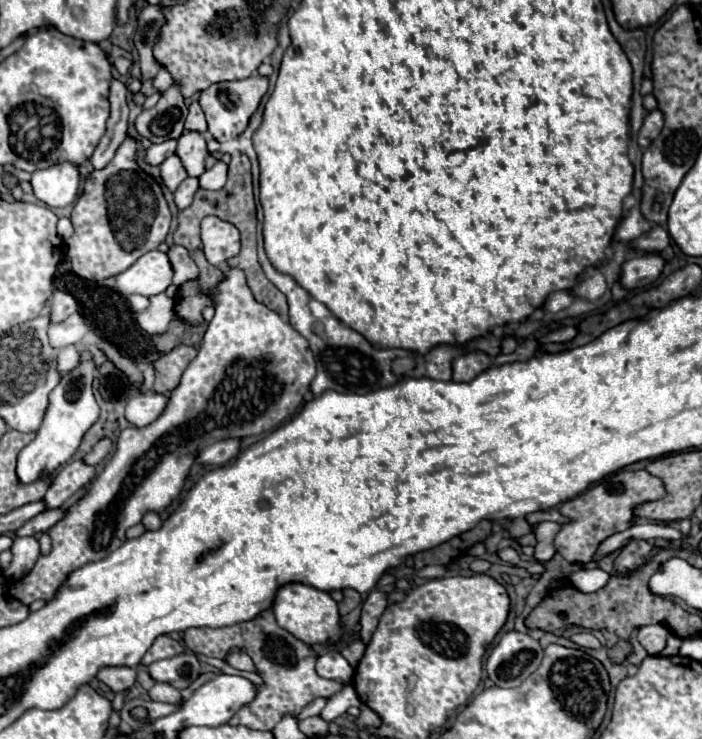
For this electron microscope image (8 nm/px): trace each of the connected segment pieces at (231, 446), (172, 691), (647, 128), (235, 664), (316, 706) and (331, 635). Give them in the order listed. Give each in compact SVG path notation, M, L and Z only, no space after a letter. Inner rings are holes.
M238 438L220 440L220 442L216 442L216 444L208 446L208 448L204 448L204 450L200 452L200 456L198 456L198 462L220 466L220 464L226 464L226 462L230 462L232 458L236 458L238 450L240 450L240 440L238 440Z
M156 682L150 690L148 690L148 696L156 702L172 702L172 704L178 704L182 698L180 698L180 692L176 688L172 688L170 684L166 682Z
M652 110L646 118L644 118L644 124L640 128L640 134L638 134L638 144L640 148L648 148L650 142L660 134L664 126L664 116L658 112L658 110Z
M230 652L224 660L226 660L232 668L236 668L236 670L242 670L242 672L254 672L252 658L250 658L246 652Z
M317 698L312 701L308 706L305 707L305 710L298 715L298 720L303 720L311 716L319 715L326 705L326 698Z
M300 582L280 586L276 596L274 596L274 602L272 602L270 610L274 612L274 618L276 618L278 626L288 630L290 634L300 638L302 642L308 642L310 646L326 642L326 640L338 640L342 636L340 614L338 614L336 602L330 598L328 592L322 592L314 586L300 584Z

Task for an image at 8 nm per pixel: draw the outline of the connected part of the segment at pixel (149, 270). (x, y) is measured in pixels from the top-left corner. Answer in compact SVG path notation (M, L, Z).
M152 250L140 256L130 268L116 274L116 286L124 296L142 294L154 296L164 292L172 284L170 260L164 252Z

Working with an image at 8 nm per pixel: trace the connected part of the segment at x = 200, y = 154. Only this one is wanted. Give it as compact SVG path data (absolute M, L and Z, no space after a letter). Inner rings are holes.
M184 132L184 138L180 138L178 142L178 150L176 150L176 156L182 160L182 166L186 168L188 176L202 176L206 172L206 166L204 166L204 160L208 156L208 150L206 150L206 140L200 132Z

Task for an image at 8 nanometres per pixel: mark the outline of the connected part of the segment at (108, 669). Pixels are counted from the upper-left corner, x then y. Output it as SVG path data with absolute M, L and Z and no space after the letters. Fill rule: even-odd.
M104 666L98 670L96 678L104 684L108 684L114 692L120 692L124 688L132 688L136 680L136 668L128 666Z

